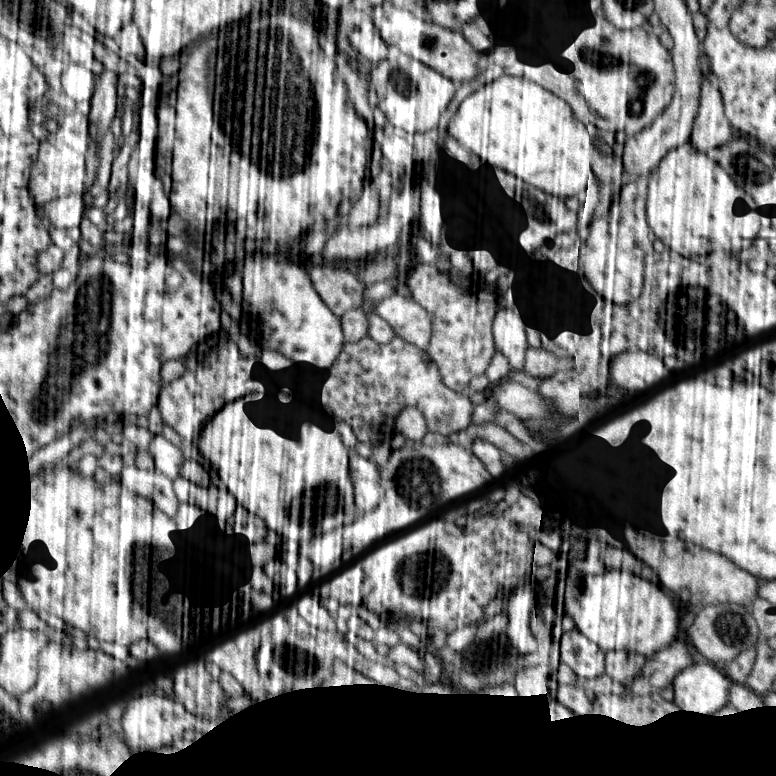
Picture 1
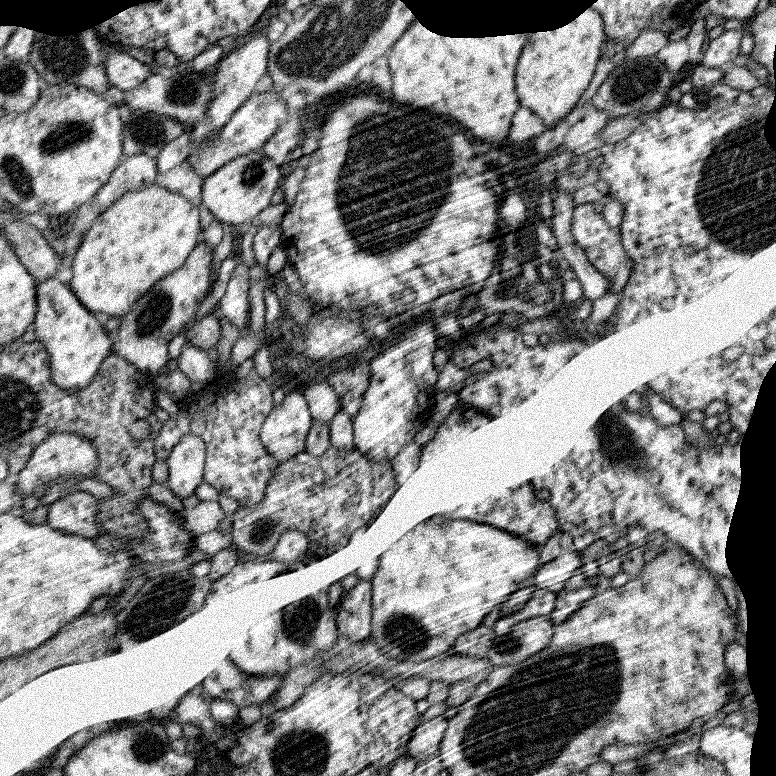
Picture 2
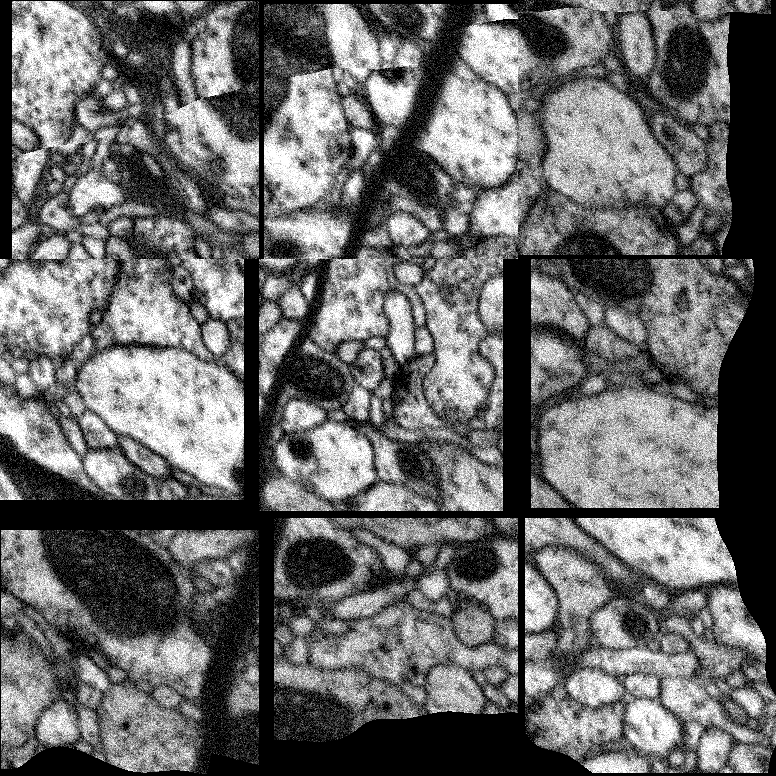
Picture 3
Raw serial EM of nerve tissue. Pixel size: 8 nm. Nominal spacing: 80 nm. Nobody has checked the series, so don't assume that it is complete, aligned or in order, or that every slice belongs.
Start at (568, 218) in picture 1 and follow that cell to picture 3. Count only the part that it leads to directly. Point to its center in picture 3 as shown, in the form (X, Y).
(404, 172)

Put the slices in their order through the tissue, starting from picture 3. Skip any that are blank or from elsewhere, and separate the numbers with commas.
3, 2, 1

